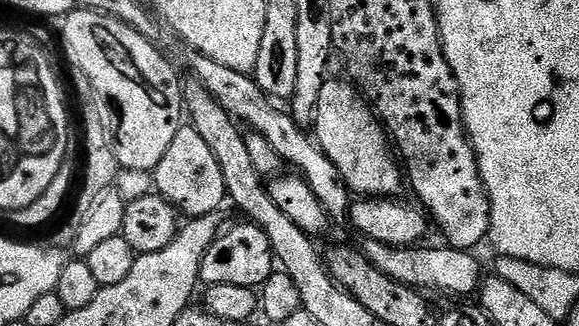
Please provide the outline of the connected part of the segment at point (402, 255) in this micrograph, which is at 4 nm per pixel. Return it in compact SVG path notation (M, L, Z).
M366 238L364 244L366 244L364 253L367 260L376 268L380 268L384 276L405 286L413 286L415 290L423 292L439 290L442 294L473 295L481 287L484 271L471 251L454 250L445 244L439 246L415 244L409 248L399 248L384 244L375 238Z

